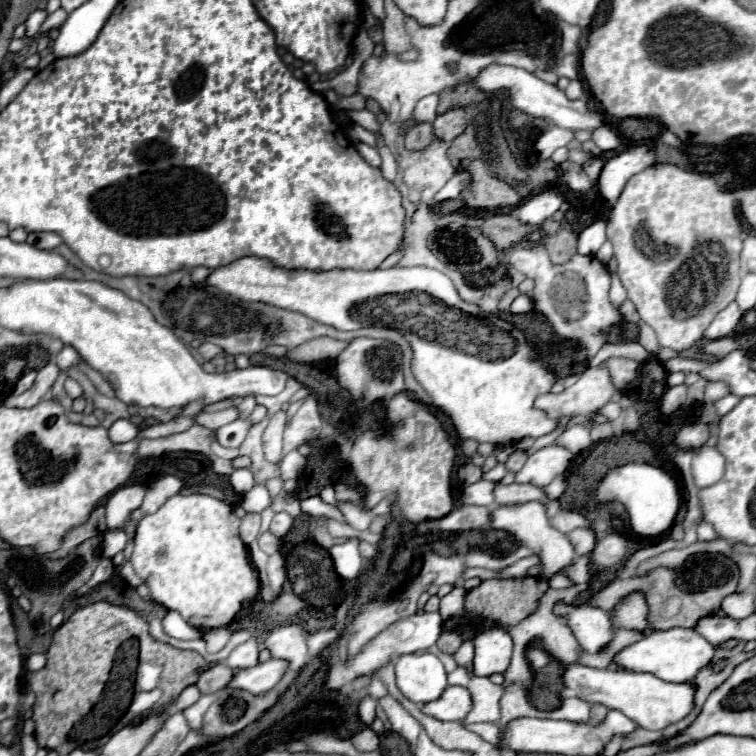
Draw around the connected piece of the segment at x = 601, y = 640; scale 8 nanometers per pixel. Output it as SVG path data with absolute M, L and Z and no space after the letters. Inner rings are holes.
M556 604L554 612L568 618L568 626L572 628L580 646L588 654L602 652L614 638L614 626L612 626L610 614L606 614L600 608L594 608L588 604L582 604L582 606Z

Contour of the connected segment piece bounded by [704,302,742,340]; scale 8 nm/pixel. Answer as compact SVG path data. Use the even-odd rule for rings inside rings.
M736 302L728 304L714 320L712 324L706 328L704 332L704 340L718 340L718 338L726 338L726 336L732 336L736 324L740 322L742 318L742 312L738 308Z

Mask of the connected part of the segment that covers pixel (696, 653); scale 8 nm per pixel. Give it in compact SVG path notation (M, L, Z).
M672 628L664 632L650 632L644 640L624 648L614 662L632 672L652 672L666 682L690 682L702 668L706 668L714 658L714 646L698 636L694 630Z

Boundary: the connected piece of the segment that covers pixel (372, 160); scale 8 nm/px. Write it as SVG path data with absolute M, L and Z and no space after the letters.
M356 144L356 150L360 152L360 156L370 164L370 166L380 166L382 164L382 158L378 154L376 148L368 146L368 144Z

